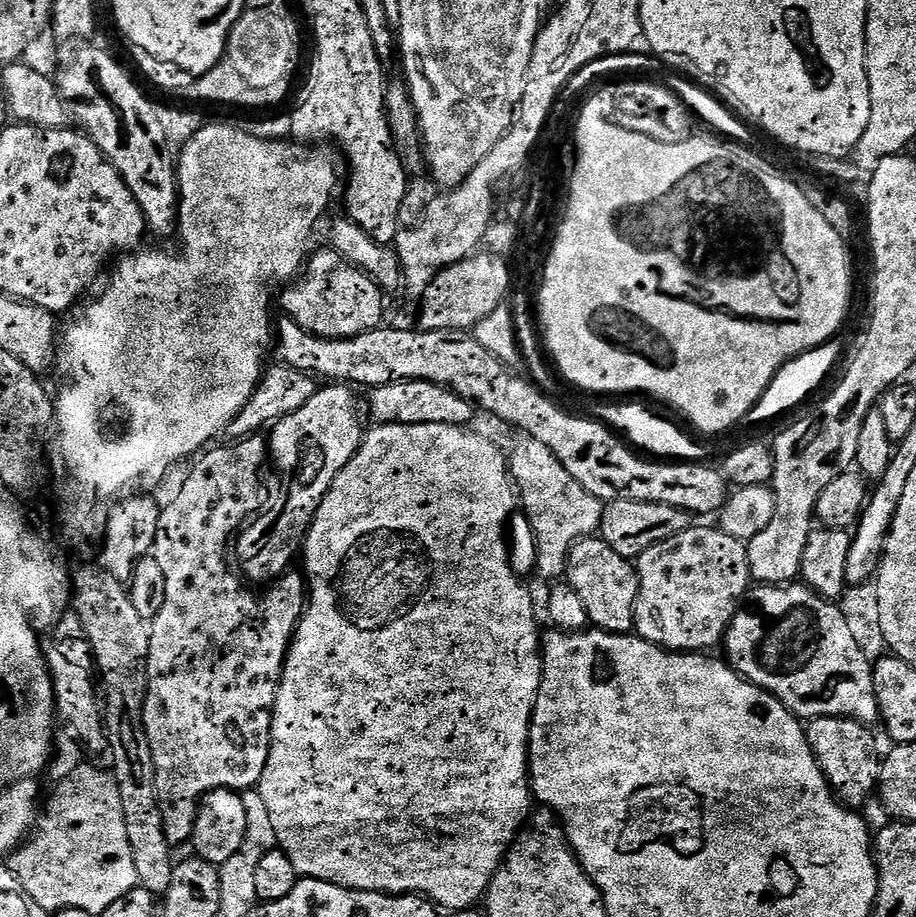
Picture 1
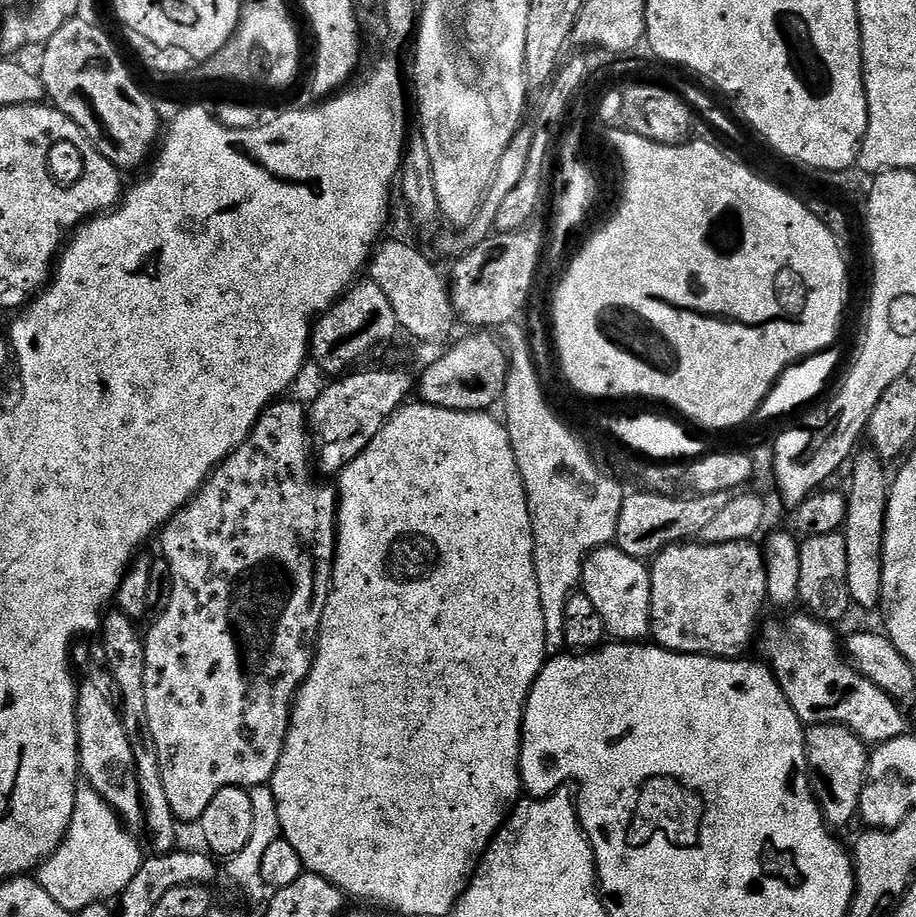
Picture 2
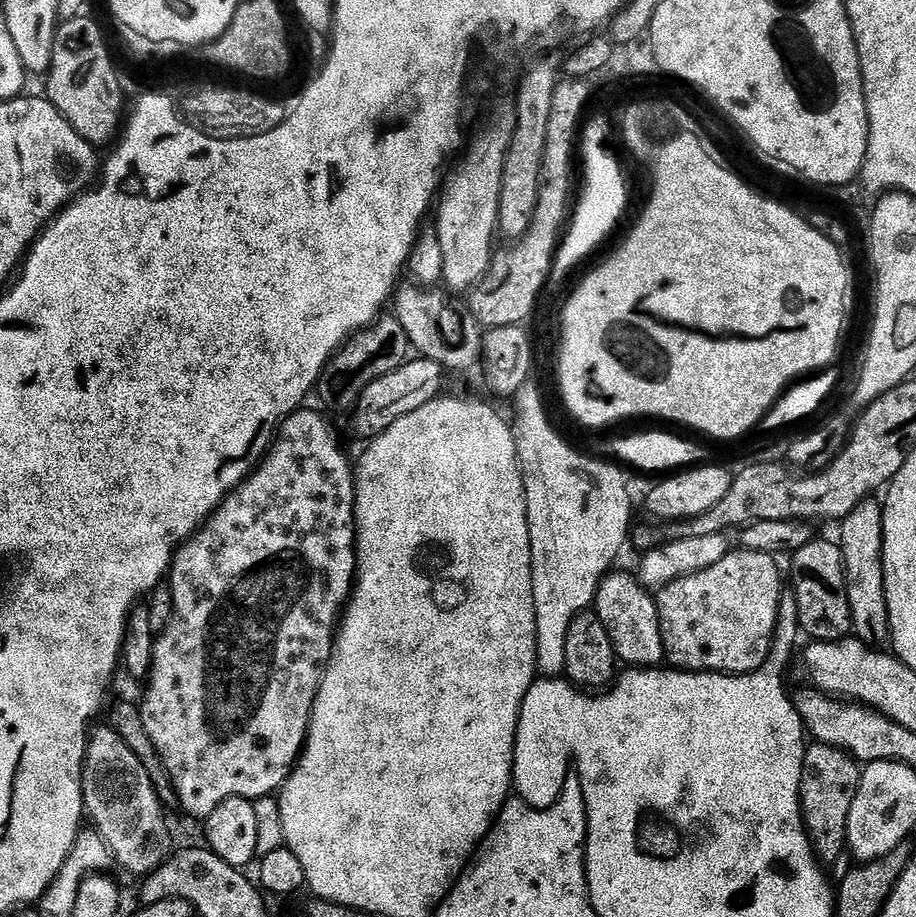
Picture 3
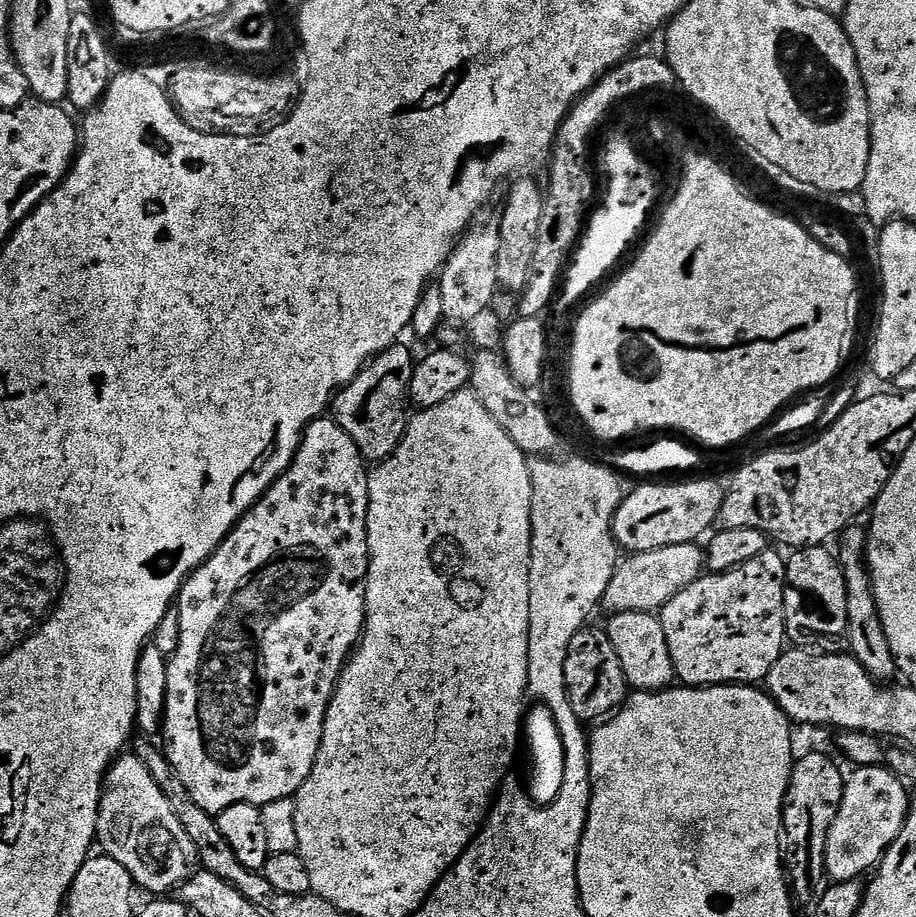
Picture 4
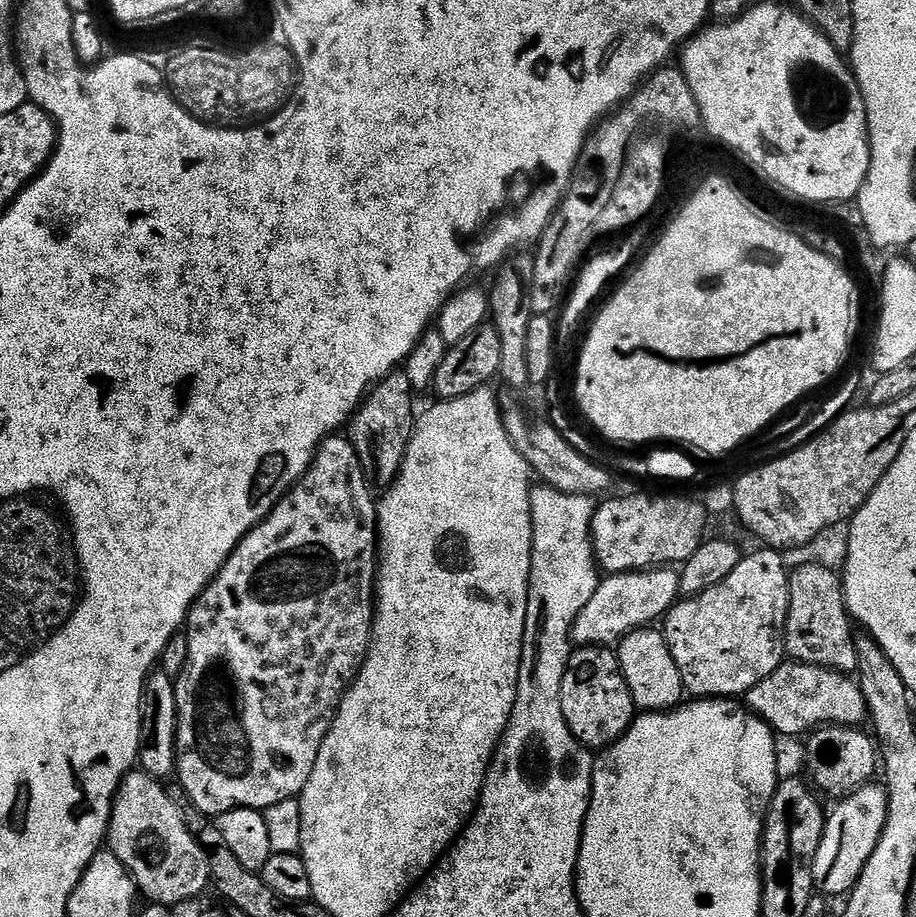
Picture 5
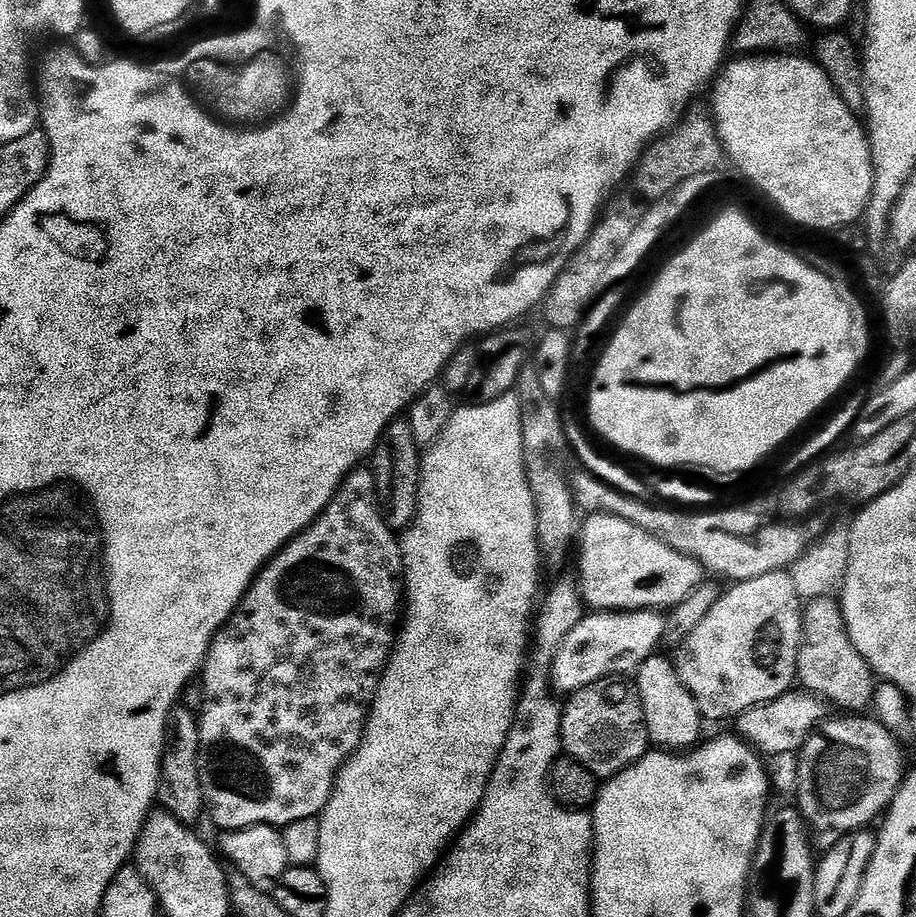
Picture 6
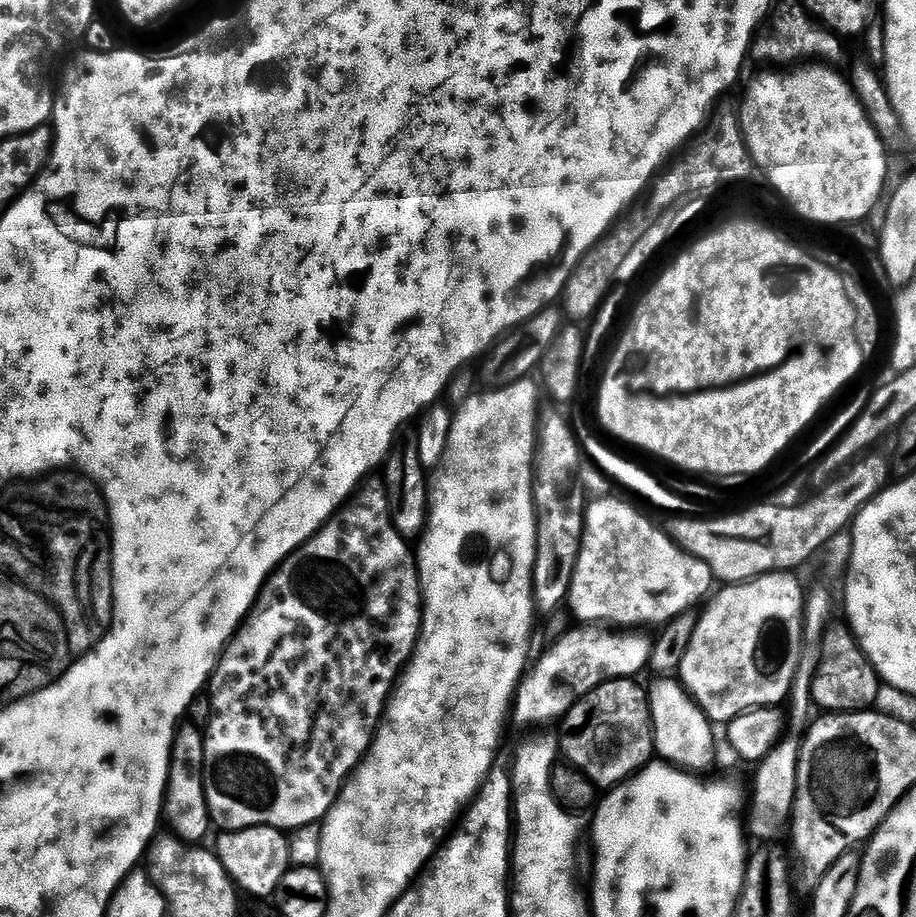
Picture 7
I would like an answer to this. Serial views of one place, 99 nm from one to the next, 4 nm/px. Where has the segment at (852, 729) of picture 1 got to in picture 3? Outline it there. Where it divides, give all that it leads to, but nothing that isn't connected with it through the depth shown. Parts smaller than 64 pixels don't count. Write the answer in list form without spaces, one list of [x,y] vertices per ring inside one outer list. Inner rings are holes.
[[[812,742],[804,749],[800,810],[804,813],[804,826],[808,829],[808,838],[812,842],[817,861],[825,869],[834,867],[846,856],[847,814],[859,785],[861,771],[861,765],[847,752],[828,744]]]

